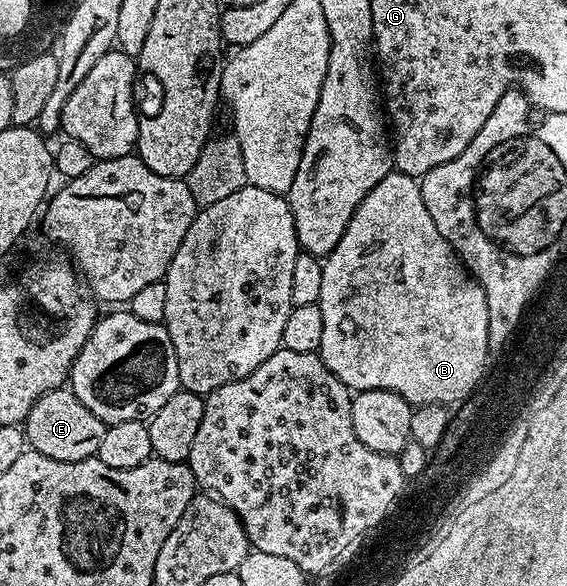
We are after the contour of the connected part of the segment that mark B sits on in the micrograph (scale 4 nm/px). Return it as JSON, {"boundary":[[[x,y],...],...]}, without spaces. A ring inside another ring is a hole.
{"boundary":[[[392,171],[356,207],[344,235],[340,235],[340,243],[322,262],[324,280],[320,287],[320,315],[324,315],[324,335],[320,338],[318,353],[322,362],[344,383],[351,391],[363,389],[384,389],[399,393],[411,406],[420,405],[444,405],[449,406],[450,401],[462,403],[483,382],[488,373],[486,356],[492,352],[492,346],[488,339],[488,299],[475,277],[470,276],[469,269],[462,263],[462,258],[455,253],[454,249],[446,242],[444,235],[436,231],[436,223],[432,223],[432,215],[428,215],[428,207],[424,207],[424,195],[422,186],[415,178],[407,173]]]}

